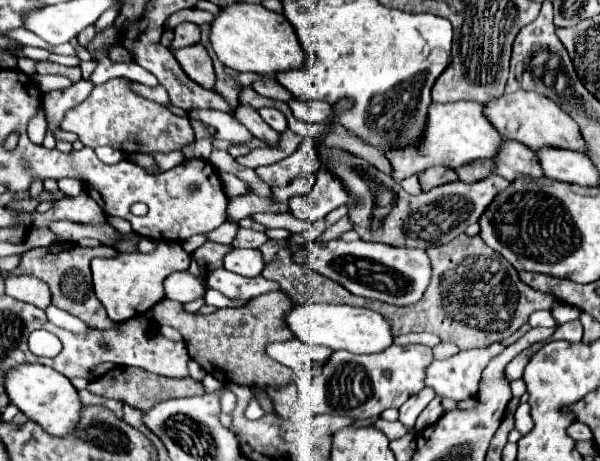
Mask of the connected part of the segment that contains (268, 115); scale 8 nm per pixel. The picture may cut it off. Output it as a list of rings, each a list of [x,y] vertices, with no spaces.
[[[260,109],[258,113],[260,113],[260,117],[262,117],[270,127],[274,127],[278,133],[282,133],[282,131],[288,129],[286,117],[284,117],[280,111],[276,111],[276,109]]]

